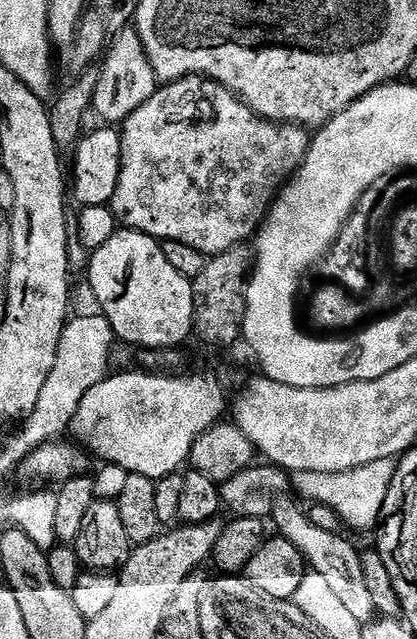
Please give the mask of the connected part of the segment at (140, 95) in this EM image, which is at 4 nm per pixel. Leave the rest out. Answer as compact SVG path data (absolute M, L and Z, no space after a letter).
M131 26L121 29L116 36L114 33L110 37L105 59L99 68L99 81L93 101L94 115L99 115L103 119L100 121L108 125L122 125L123 121L129 118L129 114L137 110L137 106L141 106L154 94L156 87L155 71L149 62L139 33Z

